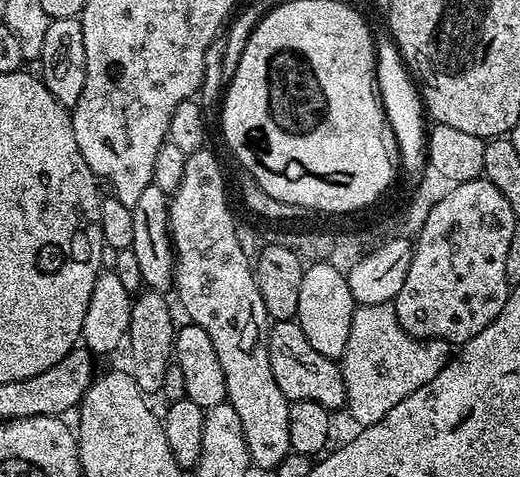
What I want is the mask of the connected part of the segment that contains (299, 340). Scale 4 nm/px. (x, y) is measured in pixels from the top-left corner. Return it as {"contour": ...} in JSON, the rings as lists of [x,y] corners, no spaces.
{"contour":[[[298,322],[274,323],[267,335],[267,347],[269,348],[269,368],[273,368],[273,380],[277,380],[277,388],[281,388],[288,403],[316,402],[332,412],[338,411],[338,406],[340,409],[346,403],[347,393],[340,363],[329,356],[321,356],[321,352],[316,352],[313,344],[309,344],[309,340],[305,340],[305,332],[301,332]]]}

